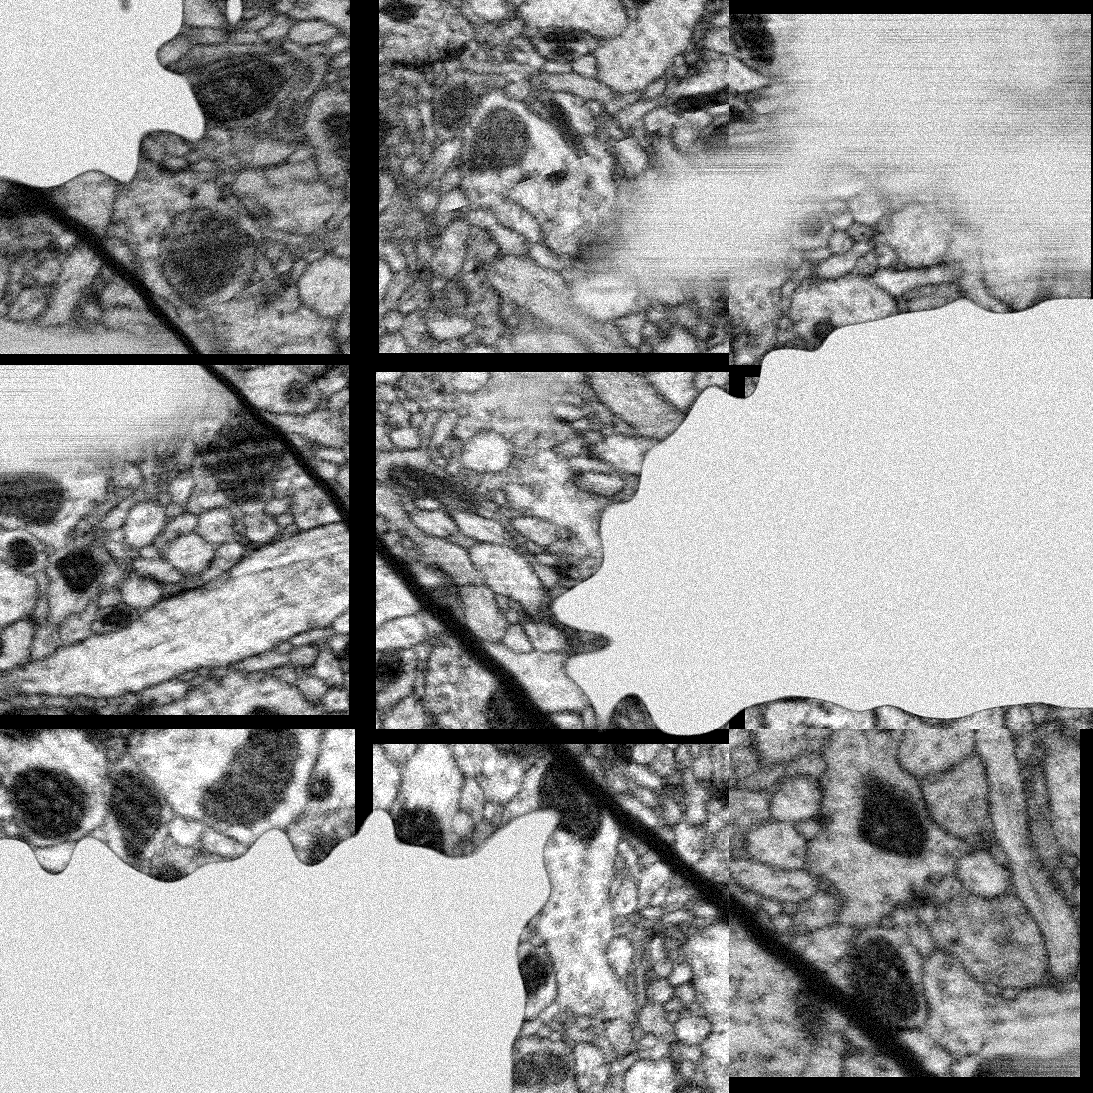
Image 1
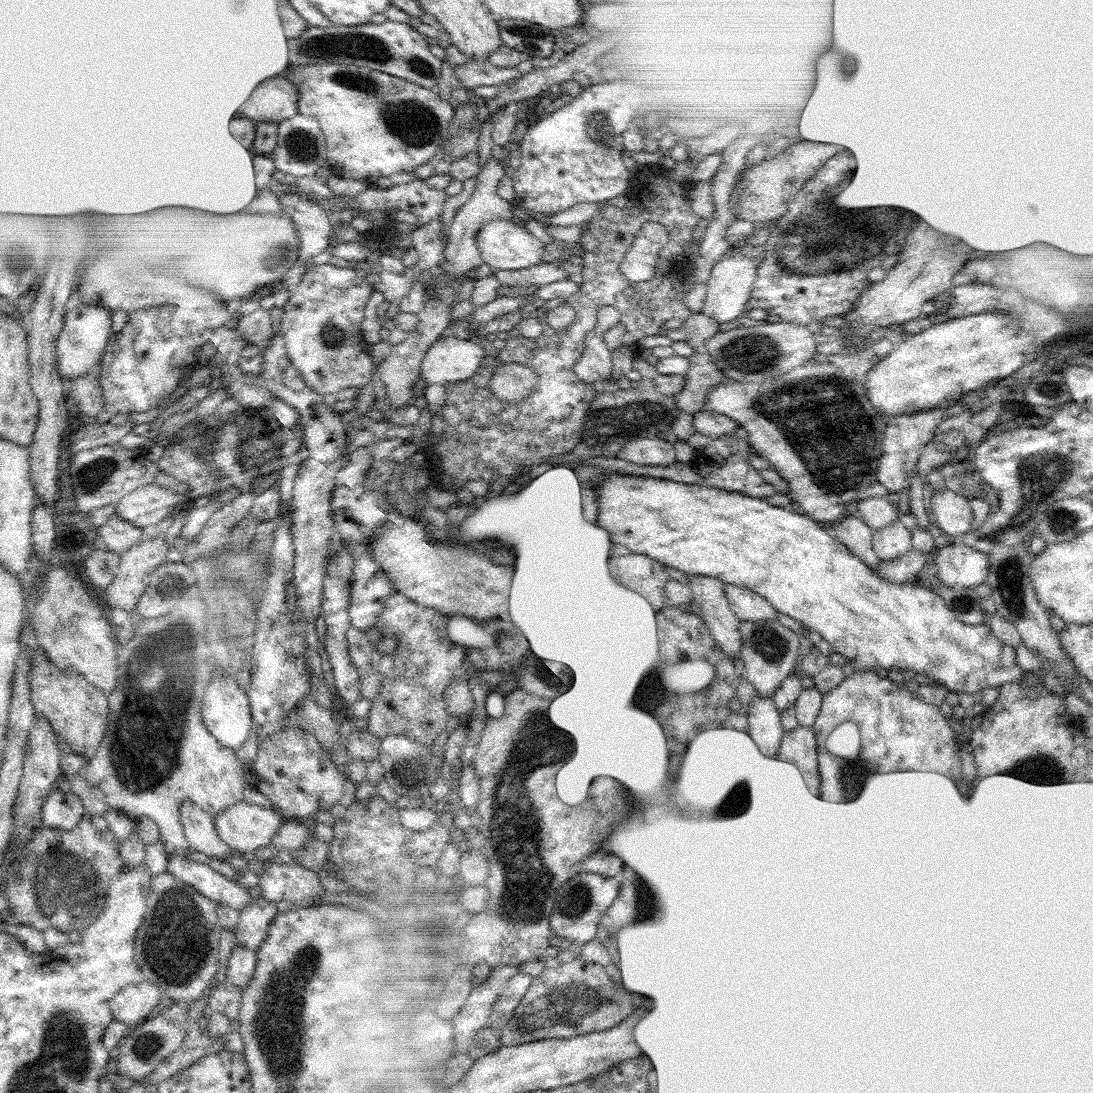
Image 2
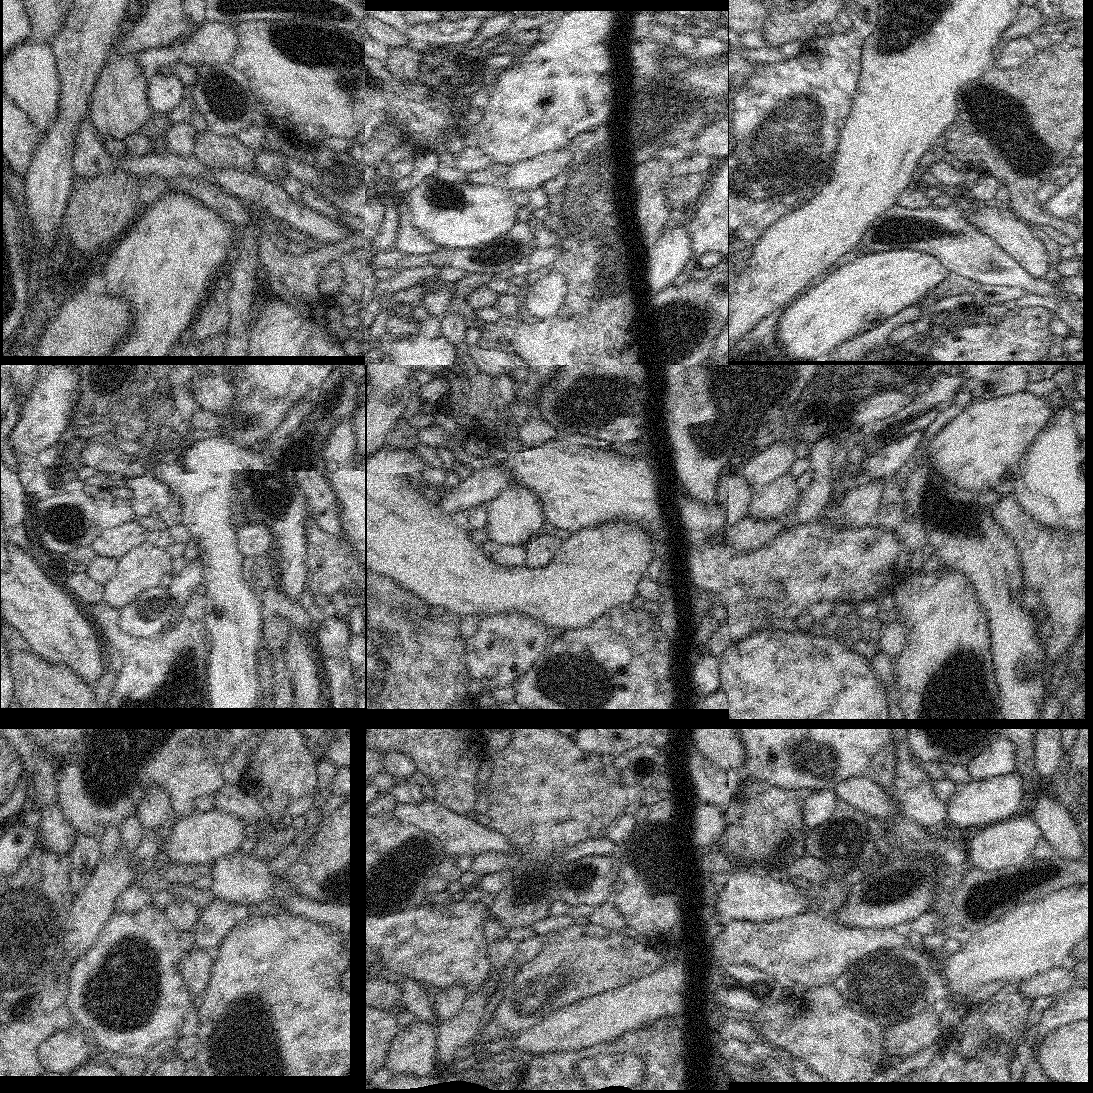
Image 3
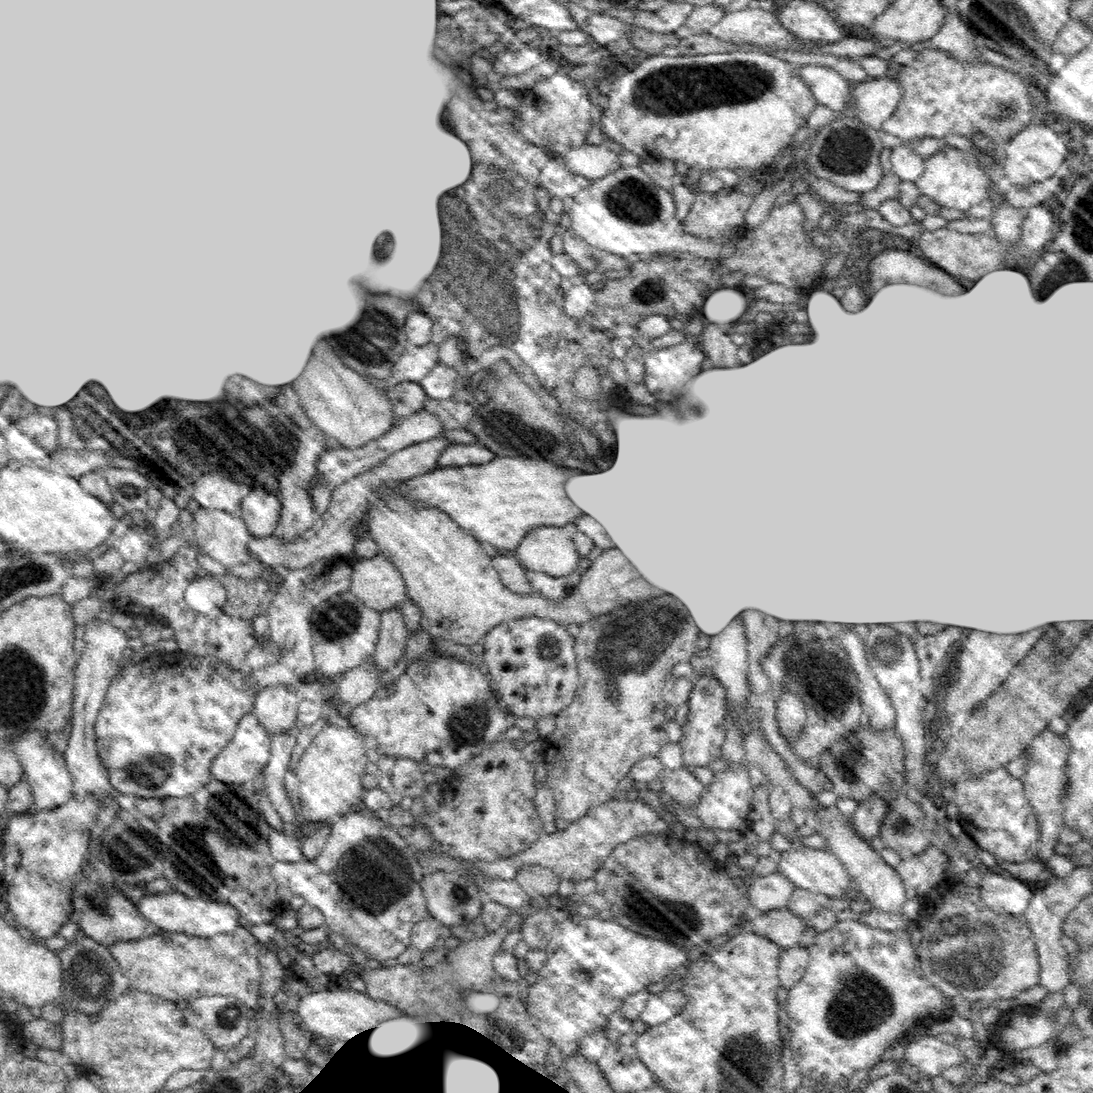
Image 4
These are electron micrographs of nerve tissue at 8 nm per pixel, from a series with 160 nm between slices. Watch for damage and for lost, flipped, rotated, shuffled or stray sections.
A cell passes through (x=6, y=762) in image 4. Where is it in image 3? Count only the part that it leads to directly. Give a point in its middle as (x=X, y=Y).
(x=998, y=761)

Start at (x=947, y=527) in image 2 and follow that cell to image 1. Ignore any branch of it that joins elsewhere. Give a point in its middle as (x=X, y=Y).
(x=146, y=521)

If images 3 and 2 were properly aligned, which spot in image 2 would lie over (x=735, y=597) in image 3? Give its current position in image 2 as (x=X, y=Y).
(x=848, y=640)

